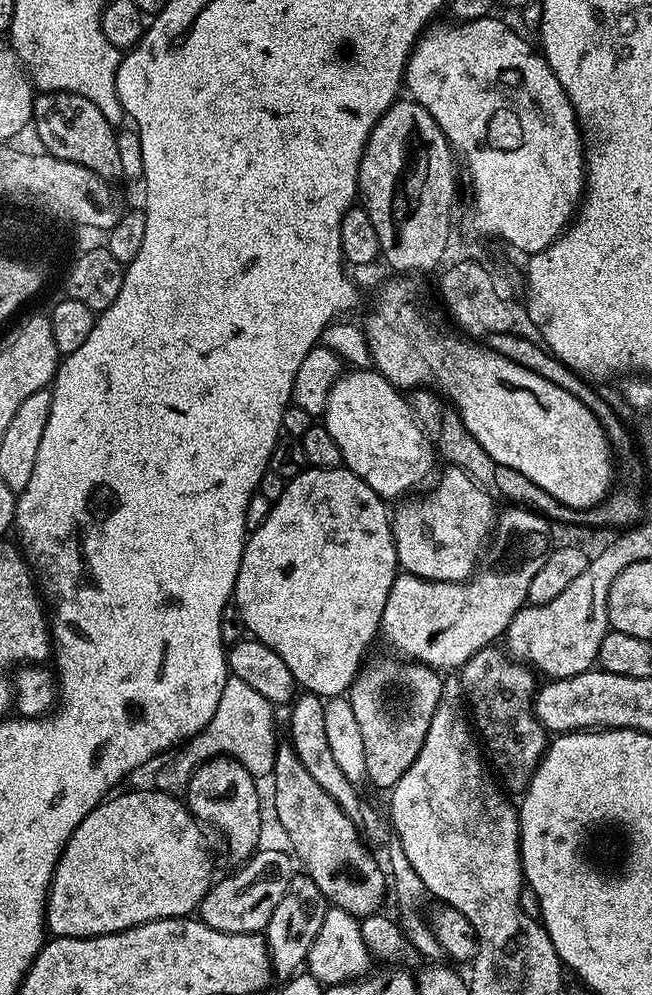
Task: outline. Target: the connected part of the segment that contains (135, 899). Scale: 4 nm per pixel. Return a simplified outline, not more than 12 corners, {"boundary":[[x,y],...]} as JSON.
{"boundary":[[172,792],[105,799],[48,888],[53,937],[188,918],[214,883]]}

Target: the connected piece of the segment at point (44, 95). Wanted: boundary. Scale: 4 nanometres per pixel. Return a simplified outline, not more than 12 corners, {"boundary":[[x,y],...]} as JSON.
{"boundary":[[40,92],[32,124],[45,153],[116,182],[124,156],[102,110]]}

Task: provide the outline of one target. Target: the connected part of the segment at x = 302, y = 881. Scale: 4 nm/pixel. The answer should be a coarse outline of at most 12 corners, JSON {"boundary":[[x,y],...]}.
{"boundary":[[293,874],[270,914],[268,953],[277,977],[305,967],[328,899]]}

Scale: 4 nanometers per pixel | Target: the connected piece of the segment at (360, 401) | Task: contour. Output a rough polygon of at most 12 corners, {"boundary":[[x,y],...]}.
{"boundary":[[348,370],[322,422],[343,467],[385,501],[432,472],[405,393]]}

